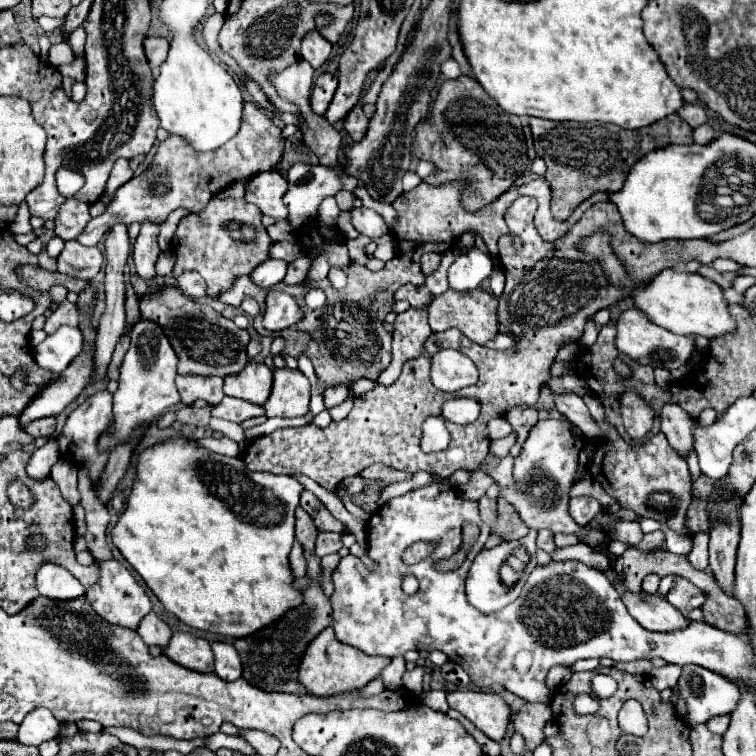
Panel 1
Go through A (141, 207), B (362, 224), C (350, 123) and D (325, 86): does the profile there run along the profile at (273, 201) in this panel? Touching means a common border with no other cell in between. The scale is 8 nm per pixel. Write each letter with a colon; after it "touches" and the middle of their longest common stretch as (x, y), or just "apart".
A: touches (262, 172)
B: apart
C: apart
D: apart

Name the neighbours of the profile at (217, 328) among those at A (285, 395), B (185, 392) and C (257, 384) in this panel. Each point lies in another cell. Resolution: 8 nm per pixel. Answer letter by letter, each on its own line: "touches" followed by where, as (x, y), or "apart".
A: apart
B: touches (200, 375)
C: touches (238, 372)

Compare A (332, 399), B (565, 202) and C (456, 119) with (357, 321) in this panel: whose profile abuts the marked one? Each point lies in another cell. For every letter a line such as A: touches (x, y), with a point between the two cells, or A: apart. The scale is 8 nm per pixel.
A: touches (338, 386)
B: touches (576, 207)
C: touches (462, 192)

